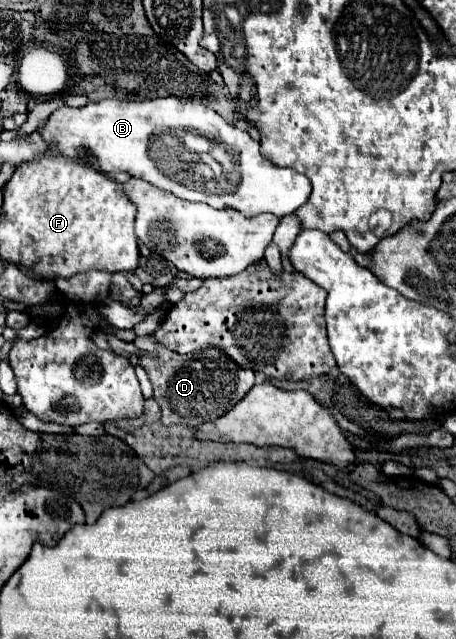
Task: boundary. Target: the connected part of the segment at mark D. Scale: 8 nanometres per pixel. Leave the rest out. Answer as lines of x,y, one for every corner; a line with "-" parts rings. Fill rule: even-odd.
155,341
155,353
141,353
143,355
139,357
139,365
149,375
155,401
159,403
163,413
163,425
181,423
187,427
199,427
207,421
215,421
221,417
221,379
225,379
225,411
233,409
255,383
253,371
237,365
219,347
205,347
189,355
179,355

